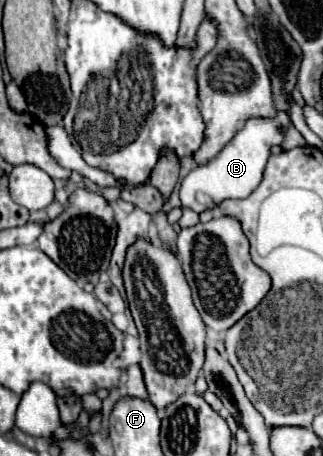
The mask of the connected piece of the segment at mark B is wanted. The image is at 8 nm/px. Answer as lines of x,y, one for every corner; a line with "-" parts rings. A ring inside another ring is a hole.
278,111
278,115
274,119
262,119
262,117
254,117
248,119
248,123
244,125
242,131
238,131
232,141
206,165
202,167
194,167
182,181
180,187
180,201
182,207
188,207
196,213
202,213
204,209
216,207
220,201
224,199
244,199
248,197
262,179
266,161
270,157
270,147
272,145
280,145
284,135
280,133
280,127
288,127
290,119
284,111

